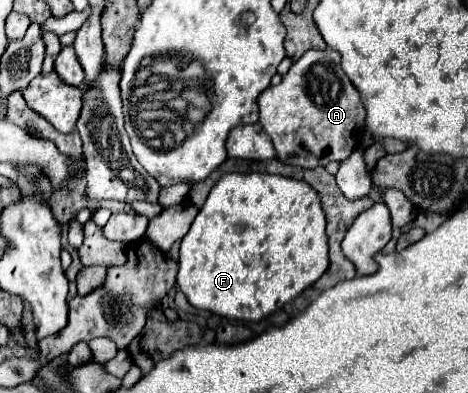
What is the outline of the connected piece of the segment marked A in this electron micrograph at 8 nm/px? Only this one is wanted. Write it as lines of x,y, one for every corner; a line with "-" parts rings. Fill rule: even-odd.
307,50
299,62
295,62
277,86
269,86
259,96
259,124
271,136
277,150
277,158
285,164
299,168
327,166
337,160
343,162
359,146
365,128
365,108
359,100
359,92
349,82
347,74
341,70
339,52
327,50

